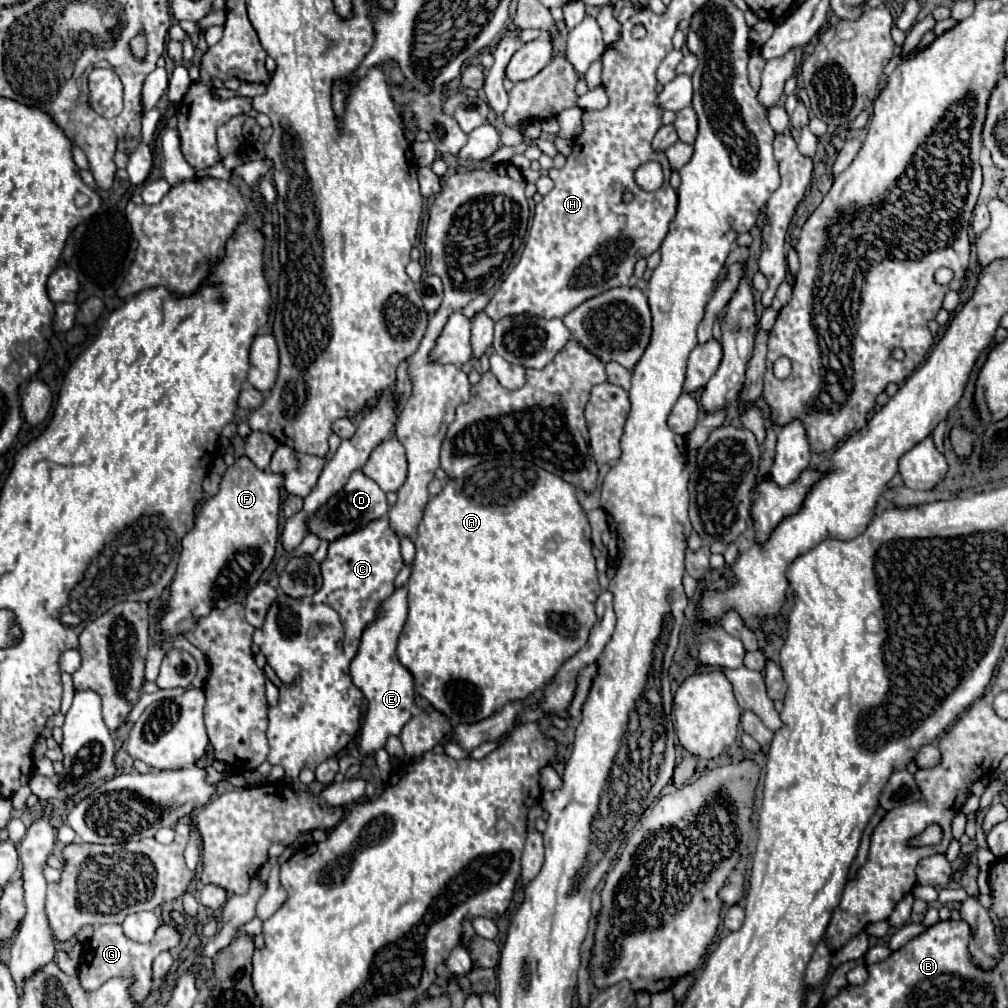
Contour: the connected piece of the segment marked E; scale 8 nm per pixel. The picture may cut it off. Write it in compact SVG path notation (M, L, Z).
M405 585L395 589L383 603L379 605L379 613L373 623L361 635L359 649L355 659L351 661L351 679L363 691L367 699L367 715L361 727L361 753L375 753L385 747L389 735L399 735L403 725L411 719L413 703L415 703L415 679L411 671L407 671L397 659L397 639L407 619L407 589Z

